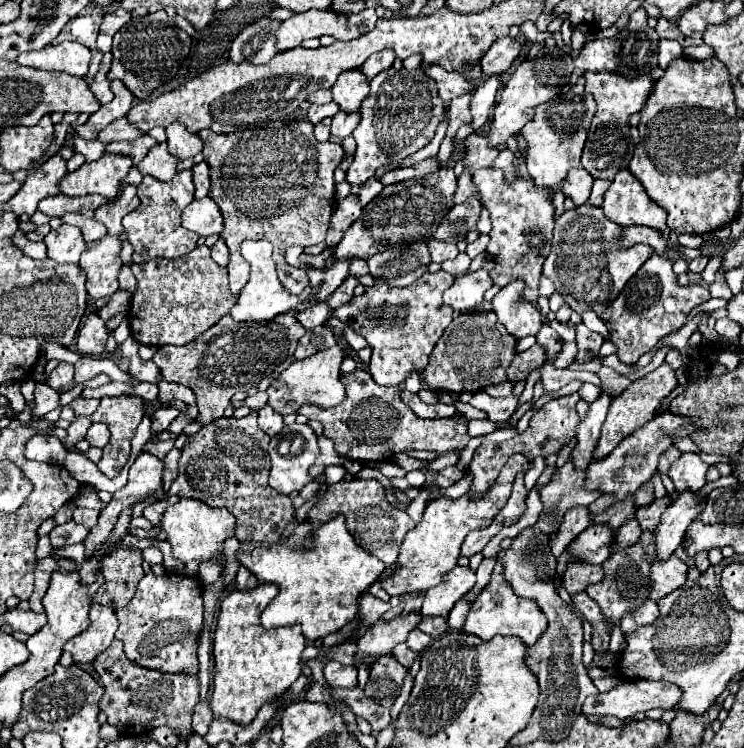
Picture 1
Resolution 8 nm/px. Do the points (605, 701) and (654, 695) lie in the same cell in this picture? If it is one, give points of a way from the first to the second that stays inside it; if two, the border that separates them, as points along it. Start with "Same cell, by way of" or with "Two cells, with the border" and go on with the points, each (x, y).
Same cell, by way of (630, 700)

